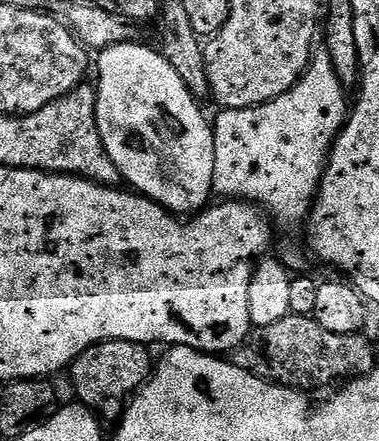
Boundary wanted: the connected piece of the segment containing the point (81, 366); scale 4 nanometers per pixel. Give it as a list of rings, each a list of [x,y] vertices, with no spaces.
[[[101,342],[84,351],[68,371],[78,393],[78,402],[101,412],[106,406],[106,398],[125,399],[145,386],[152,373],[152,358],[150,362],[150,354],[146,350],[149,349],[141,342]]]

